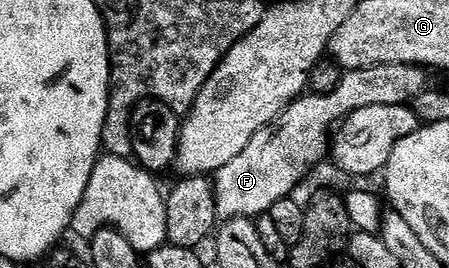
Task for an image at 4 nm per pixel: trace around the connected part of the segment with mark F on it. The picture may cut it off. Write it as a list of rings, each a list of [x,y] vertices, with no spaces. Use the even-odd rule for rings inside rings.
[[[375,64],[372,68],[345,72],[342,82],[338,82],[338,90],[330,94],[305,94],[298,97],[274,123],[258,130],[258,134],[250,138],[250,146],[246,146],[246,150],[242,150],[238,158],[233,158],[227,166],[222,166],[222,170],[214,173],[217,217],[221,221],[226,221],[237,220],[243,216],[255,218],[267,214],[274,202],[289,199],[295,193],[292,191],[303,182],[304,175],[327,152],[329,155],[334,129],[350,114],[354,114],[354,110],[362,110],[366,106],[411,105],[418,98],[418,94],[428,91],[428,76],[429,73],[418,64]]]

